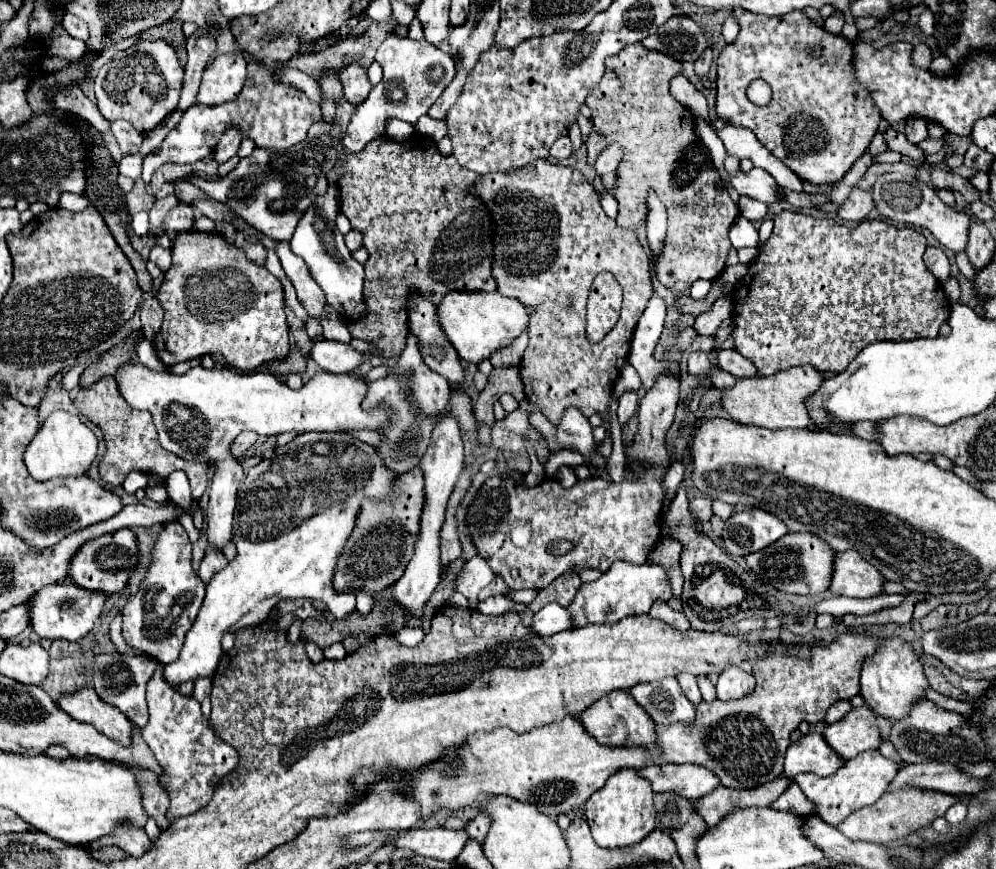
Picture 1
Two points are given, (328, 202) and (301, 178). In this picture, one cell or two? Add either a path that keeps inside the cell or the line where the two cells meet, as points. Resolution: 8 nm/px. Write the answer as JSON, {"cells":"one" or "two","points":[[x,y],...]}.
{"cells":"two","points":[[289,241],[292,239],[300,218],[302,218],[310,206],[315,205],[317,195],[323,194],[329,183]]}

